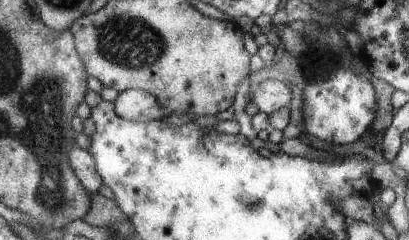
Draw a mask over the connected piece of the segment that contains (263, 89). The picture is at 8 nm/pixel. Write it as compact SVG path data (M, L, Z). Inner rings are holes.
M264 79L254 88L251 94L251 102L256 104L260 113L270 115L280 111L283 107L288 108L292 100L291 90L284 81L276 81L274 79Z

